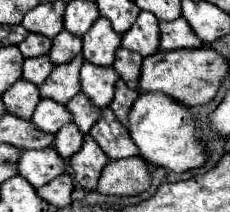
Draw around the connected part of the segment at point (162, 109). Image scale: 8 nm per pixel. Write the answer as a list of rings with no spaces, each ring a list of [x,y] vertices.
[[[163,93],[139,95],[129,111],[129,135],[139,147],[139,157],[143,157],[149,165],[163,167],[167,171],[183,173],[187,169],[201,167],[207,159],[205,147],[197,137],[197,127],[193,123],[189,107],[183,107]]]

